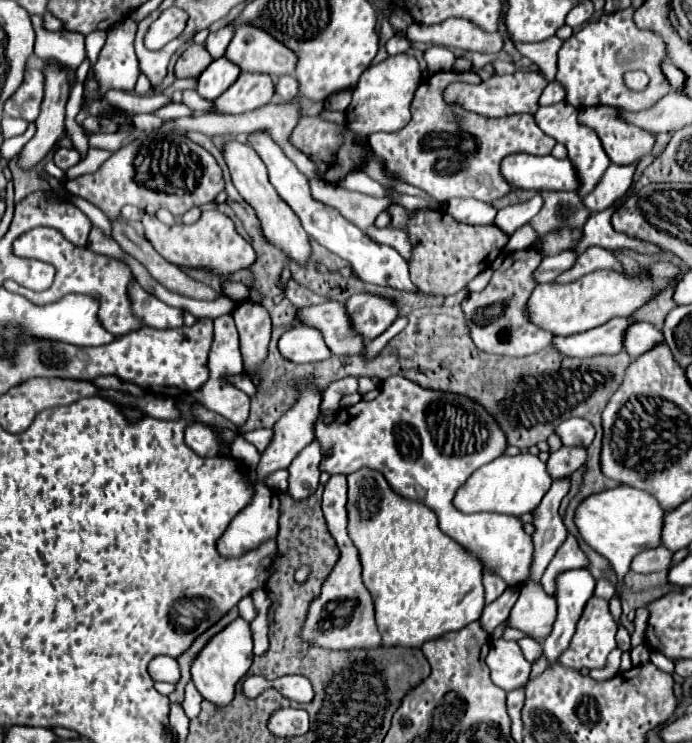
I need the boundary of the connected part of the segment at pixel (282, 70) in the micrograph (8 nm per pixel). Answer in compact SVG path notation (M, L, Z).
M253 24L237 26L225 58L235 62L243 72L263 72L273 78L293 74L297 64L295 52L289 52L285 44L279 44L269 32Z

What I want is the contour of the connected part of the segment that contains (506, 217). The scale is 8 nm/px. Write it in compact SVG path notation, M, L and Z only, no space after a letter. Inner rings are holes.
M539 192L533 196L533 200L523 202L523 204L515 204L515 206L507 206L503 210L497 212L493 224L497 228L501 228L507 236L511 236L519 226L527 224L543 206L543 198L539 196Z

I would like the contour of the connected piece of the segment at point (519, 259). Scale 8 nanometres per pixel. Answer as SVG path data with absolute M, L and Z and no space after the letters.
M525 248L519 252L511 252L505 256L501 268L493 272L489 286L483 292L469 294L463 300L465 322L471 330L471 338L479 350L499 356L527 356L541 352L555 338L553 332L545 332L543 328L531 324L527 316L527 300L533 292L535 284L535 268L543 260L543 254L537 248Z

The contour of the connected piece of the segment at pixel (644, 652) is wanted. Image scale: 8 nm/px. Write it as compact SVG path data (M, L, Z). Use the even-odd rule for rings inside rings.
M639 644L639 646L635 646L633 650L631 650L631 662L633 662L633 666L639 666L639 664L643 664L643 662L649 662L649 650L645 648L645 644Z

